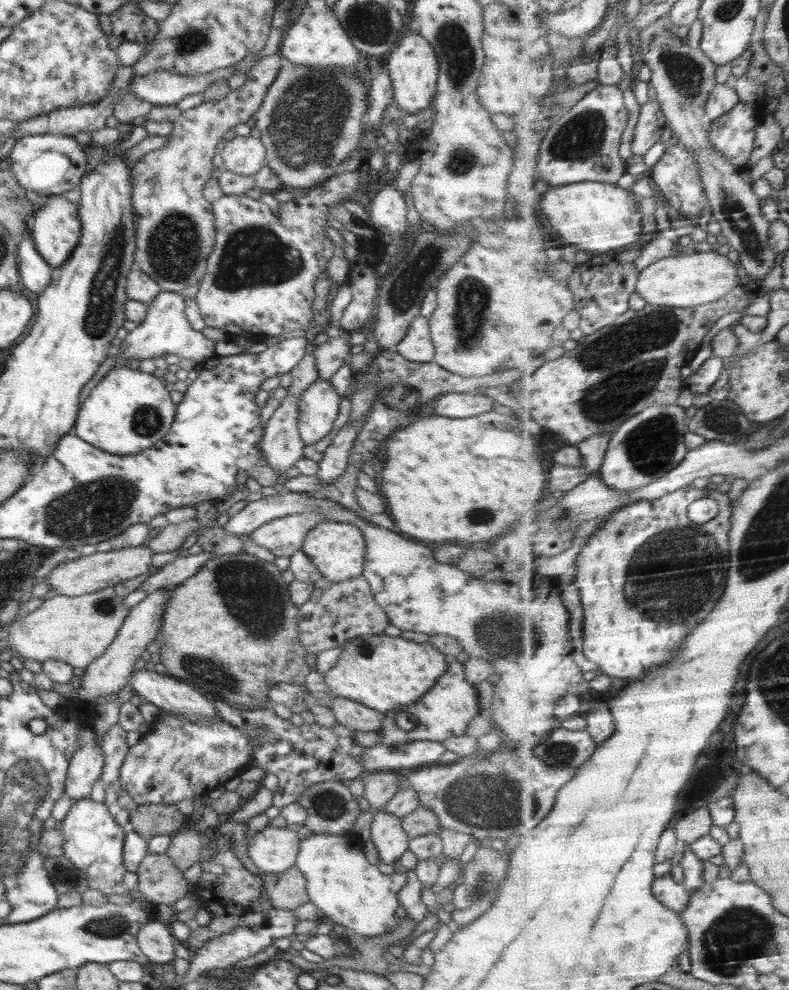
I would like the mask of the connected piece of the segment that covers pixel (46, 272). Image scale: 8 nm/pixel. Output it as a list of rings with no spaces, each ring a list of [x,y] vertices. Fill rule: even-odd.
[[[28,225],[27,230],[19,237],[18,243],[20,244],[17,263],[25,293],[34,292],[39,295],[50,284],[53,267],[38,254]]]

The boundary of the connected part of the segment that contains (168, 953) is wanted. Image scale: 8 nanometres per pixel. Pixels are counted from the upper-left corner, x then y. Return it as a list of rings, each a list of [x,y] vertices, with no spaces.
[[[150,921],[137,932],[137,944],[149,963],[166,965],[175,960],[173,932],[160,921]]]

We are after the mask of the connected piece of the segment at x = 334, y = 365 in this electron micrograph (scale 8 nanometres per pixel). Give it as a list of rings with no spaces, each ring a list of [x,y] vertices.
[[[342,334],[341,337],[329,337],[326,342],[318,347],[313,347],[319,378],[330,380],[338,368],[344,365],[344,360],[350,351],[352,351],[352,347],[346,338],[342,337]]]

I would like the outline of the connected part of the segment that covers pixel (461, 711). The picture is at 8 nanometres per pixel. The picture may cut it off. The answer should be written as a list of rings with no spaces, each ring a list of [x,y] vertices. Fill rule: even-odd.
[[[462,657],[456,658],[447,665],[446,672],[436,681],[436,685],[420,697],[419,702],[414,705],[401,707],[399,710],[414,714],[420,722],[410,732],[405,732],[396,725],[395,711],[390,710],[385,713],[385,717],[378,730],[380,742],[386,746],[398,746],[402,743],[411,743],[414,741],[430,740],[443,743],[447,738],[462,736],[469,728],[471,720],[474,720],[482,708],[479,705],[479,692],[475,686],[466,681]]]

